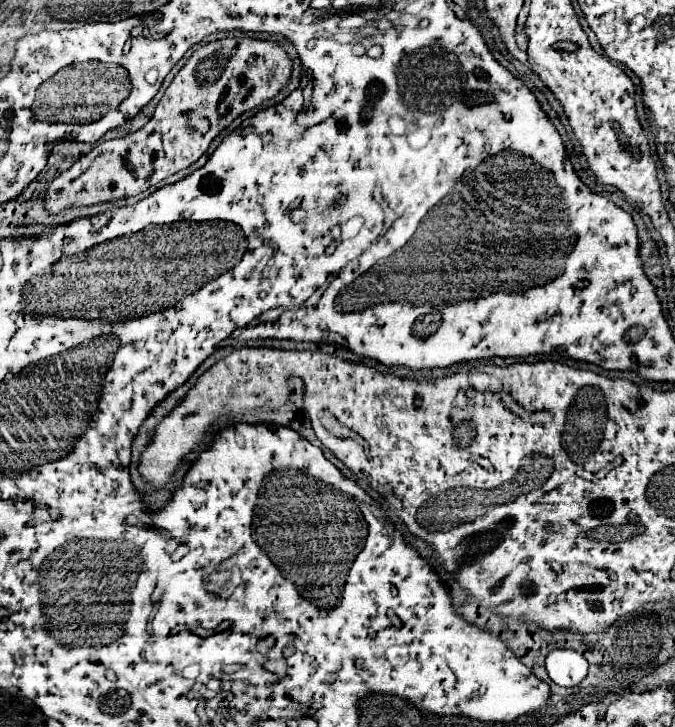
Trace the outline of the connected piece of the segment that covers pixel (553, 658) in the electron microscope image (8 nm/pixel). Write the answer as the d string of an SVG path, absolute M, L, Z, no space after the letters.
M553 650L547 660L549 678L565 688L577 686L589 674L589 662L575 650Z

